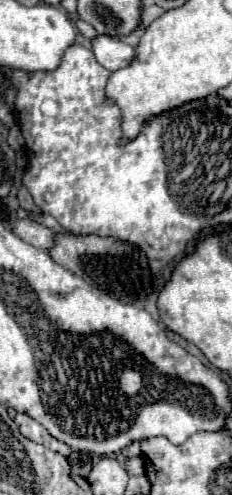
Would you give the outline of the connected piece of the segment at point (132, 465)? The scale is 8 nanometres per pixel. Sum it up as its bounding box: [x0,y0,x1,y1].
[121,456,145,476]

